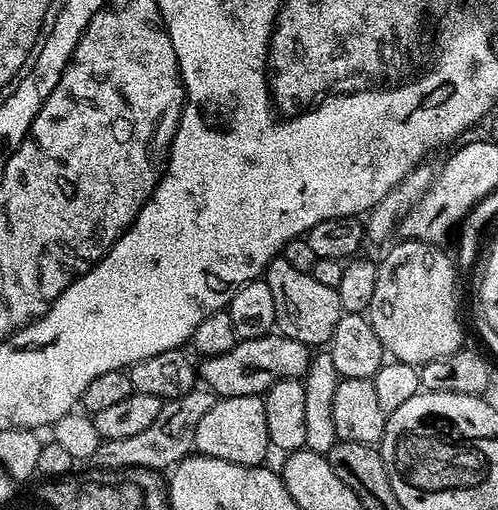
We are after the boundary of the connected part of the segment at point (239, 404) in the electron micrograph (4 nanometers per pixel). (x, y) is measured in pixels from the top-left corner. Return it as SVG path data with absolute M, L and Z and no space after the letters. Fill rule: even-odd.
M258 395L249 397L216 398L213 409L201 417L197 425L195 451L221 461L229 461L246 467L257 467L269 452L269 429L265 429L265 405Z

